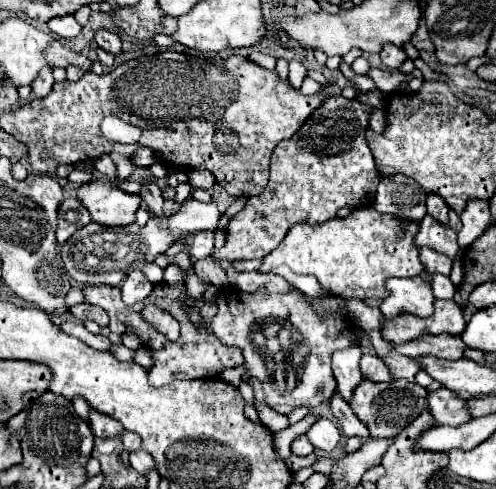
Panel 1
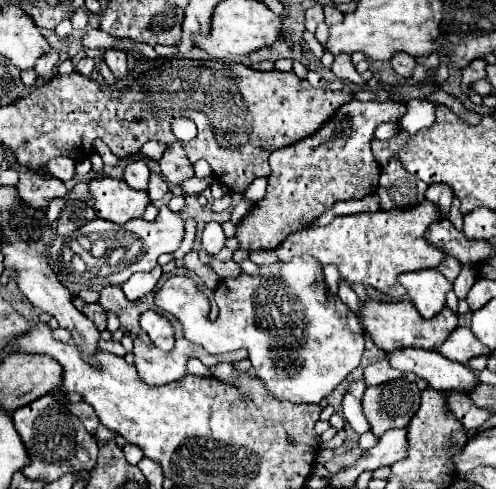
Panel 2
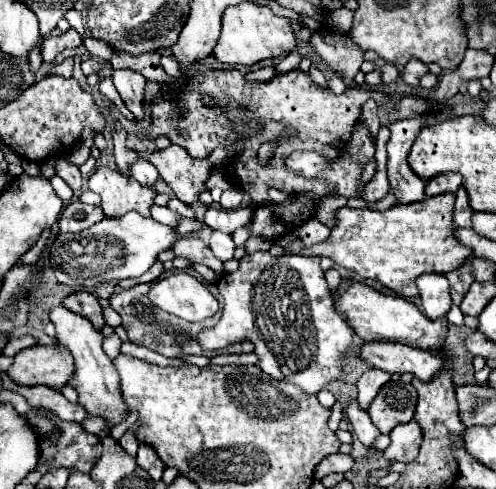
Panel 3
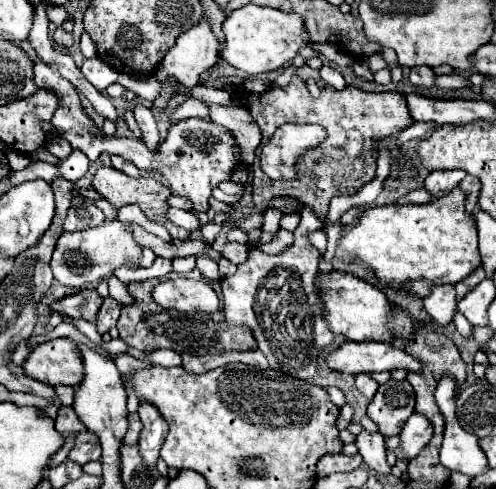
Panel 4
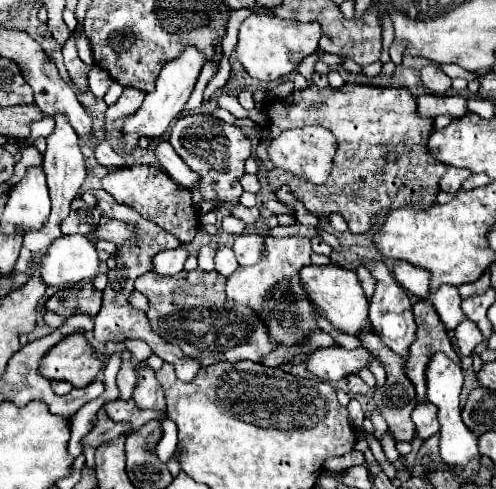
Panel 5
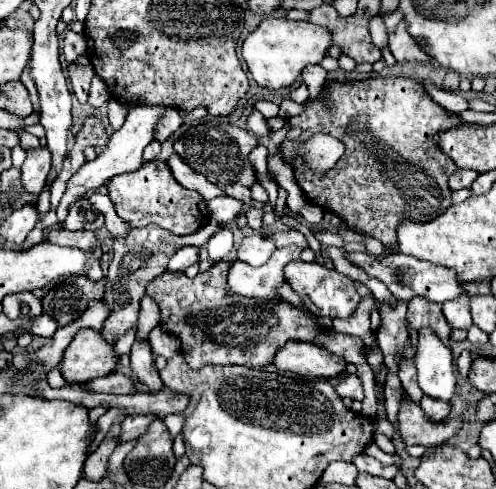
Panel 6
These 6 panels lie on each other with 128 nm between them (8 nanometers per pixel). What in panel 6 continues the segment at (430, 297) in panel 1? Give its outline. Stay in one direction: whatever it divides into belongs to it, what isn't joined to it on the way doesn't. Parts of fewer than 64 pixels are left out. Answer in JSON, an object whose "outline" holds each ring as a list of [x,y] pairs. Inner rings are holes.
{"outline":[[[458,296],[456,300],[444,302],[444,316],[452,328],[466,328],[468,330],[472,326],[468,296]]]}

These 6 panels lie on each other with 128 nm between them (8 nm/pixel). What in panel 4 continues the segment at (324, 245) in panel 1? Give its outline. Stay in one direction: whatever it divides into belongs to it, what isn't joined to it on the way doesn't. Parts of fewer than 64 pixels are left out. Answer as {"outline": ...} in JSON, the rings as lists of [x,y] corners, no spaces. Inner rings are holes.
{"outline":[[[454,188],[450,194],[428,204],[376,206],[362,214],[356,228],[342,236],[340,246],[366,262],[380,282],[394,288],[408,286],[420,298],[428,296],[432,286],[458,284],[480,266],[476,244],[476,220],[466,214],[466,194]]]}

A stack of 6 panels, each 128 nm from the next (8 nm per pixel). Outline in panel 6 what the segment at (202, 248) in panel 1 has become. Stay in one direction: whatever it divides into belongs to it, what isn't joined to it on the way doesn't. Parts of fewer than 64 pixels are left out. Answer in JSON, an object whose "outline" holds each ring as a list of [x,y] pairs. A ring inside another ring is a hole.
{"outline":[[[250,234],[244,238],[244,242],[240,244],[238,248],[238,260],[244,260],[248,262],[250,266],[258,266],[258,264],[264,264],[272,252],[276,250],[276,244],[270,236],[264,236],[264,234]]]}

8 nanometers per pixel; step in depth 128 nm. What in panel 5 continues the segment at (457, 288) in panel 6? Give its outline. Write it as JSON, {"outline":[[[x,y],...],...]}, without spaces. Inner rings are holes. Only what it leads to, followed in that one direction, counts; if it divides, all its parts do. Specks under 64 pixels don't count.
{"outline":[[[398,260],[398,262],[394,262],[392,276],[400,286],[404,286],[416,298],[428,300],[428,296],[430,296],[430,278],[432,278],[432,274],[428,270],[416,268],[414,264],[406,264],[404,260]]]}

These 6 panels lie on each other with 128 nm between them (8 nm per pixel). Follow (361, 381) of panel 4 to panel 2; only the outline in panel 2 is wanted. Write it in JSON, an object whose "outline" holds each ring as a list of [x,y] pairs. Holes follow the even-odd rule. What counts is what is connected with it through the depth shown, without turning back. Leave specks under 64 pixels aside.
{"outline":[[[380,360],[376,364],[370,364],[368,368],[364,368],[364,384],[366,386],[376,386],[376,384],[382,384],[382,382],[388,382],[388,380],[396,380],[400,378],[402,372],[396,372],[388,360]]]}

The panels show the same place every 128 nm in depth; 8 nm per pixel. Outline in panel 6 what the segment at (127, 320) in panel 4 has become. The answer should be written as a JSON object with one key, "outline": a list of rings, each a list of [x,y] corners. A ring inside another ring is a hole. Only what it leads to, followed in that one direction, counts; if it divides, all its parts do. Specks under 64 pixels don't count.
{"outline":[[[220,260],[216,262],[210,270],[200,272],[194,278],[188,278],[184,272],[164,272],[156,280],[148,284],[148,296],[156,300],[162,312],[162,328],[166,332],[172,332],[174,336],[180,338],[184,358],[188,360],[190,368],[202,368],[202,366],[248,366],[248,368],[258,368],[258,366],[268,366],[272,364],[272,358],[276,350],[280,350],[288,340],[300,340],[300,342],[312,342],[318,332],[322,330],[320,320],[314,316],[306,314],[302,308],[286,302],[286,300],[260,300],[260,298],[246,298],[246,296],[236,296],[228,290],[226,276],[228,276],[230,262]]]}

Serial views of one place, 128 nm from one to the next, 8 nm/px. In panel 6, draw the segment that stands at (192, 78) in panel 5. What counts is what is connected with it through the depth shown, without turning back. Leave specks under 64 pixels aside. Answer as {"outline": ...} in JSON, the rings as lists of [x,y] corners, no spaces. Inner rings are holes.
{"outline":[[[132,106],[128,110],[128,116],[126,116],[126,122],[120,130],[116,130],[112,134],[112,138],[108,140],[106,148],[96,156],[96,160],[90,160],[86,162],[66,184],[66,192],[60,200],[60,206],[58,206],[58,220],[64,222],[64,218],[68,216],[68,210],[74,202],[78,202],[80,198],[84,198],[86,194],[90,192],[96,192],[100,186],[104,186],[110,178],[118,176],[118,174],[126,174],[126,172],[136,172],[144,160],[142,160],[142,150],[152,142],[152,136],[154,136],[154,128],[156,128],[156,120],[164,114],[164,106]]]}

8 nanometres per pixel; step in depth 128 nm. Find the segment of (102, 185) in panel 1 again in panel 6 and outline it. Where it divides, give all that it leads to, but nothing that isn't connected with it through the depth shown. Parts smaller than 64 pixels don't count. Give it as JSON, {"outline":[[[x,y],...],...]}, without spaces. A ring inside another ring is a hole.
{"outline":[[[162,160],[146,162],[140,170],[132,174],[114,176],[108,182],[108,194],[110,194],[110,200],[114,202],[116,214],[134,228],[156,224],[164,230],[184,236],[184,234],[194,234],[198,228],[202,228],[210,220],[208,204],[206,204],[206,214],[204,214],[206,200],[198,192],[186,190],[184,186],[176,184],[172,172],[168,170],[168,164]]]}

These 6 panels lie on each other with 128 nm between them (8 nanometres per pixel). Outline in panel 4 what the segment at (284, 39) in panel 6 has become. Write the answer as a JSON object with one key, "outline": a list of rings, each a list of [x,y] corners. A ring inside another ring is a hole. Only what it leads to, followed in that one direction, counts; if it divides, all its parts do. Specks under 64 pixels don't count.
{"outline":[[[248,4],[240,10],[230,12],[222,30],[226,34],[226,50],[222,52],[222,58],[250,76],[266,74],[286,66],[294,60],[298,50],[310,42],[306,24],[300,16],[274,8],[262,8],[256,4]]]}

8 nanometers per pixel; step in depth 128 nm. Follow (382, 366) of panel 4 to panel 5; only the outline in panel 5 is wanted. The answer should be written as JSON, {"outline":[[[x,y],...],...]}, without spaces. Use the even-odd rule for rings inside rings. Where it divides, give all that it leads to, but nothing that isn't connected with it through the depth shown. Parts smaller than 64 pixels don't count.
{"outline":[[[318,348],[314,354],[308,356],[306,370],[314,374],[320,380],[336,382],[342,376],[358,372],[360,368],[366,368],[366,362],[370,358],[370,352],[366,348],[358,350],[346,350],[346,348]]]}

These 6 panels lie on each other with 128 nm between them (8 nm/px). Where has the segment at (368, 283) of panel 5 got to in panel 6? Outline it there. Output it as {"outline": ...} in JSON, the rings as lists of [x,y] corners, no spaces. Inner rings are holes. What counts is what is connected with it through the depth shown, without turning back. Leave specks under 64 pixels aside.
{"outline":[[[362,298],[360,304],[356,306],[356,312],[352,316],[348,316],[348,320],[334,320],[332,328],[336,332],[362,338],[364,344],[370,348],[376,342],[376,336],[370,332],[370,318],[368,318],[372,308],[374,308],[374,300],[372,298]],[[414,402],[402,404],[398,412],[398,426],[404,442],[408,446],[422,444],[422,446],[440,446],[454,438],[464,420],[458,418],[446,418],[442,424],[436,424],[424,416],[424,410],[416,406]]]}

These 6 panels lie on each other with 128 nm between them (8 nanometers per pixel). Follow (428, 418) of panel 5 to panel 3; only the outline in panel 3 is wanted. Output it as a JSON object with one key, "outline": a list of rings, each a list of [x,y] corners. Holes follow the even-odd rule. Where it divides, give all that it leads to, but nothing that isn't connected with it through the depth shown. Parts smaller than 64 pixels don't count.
{"outline":[[[410,420],[402,426],[396,426],[390,432],[392,444],[386,450],[386,456],[392,462],[412,462],[418,456],[420,444],[422,444],[422,432],[420,426],[416,424],[416,420]]]}

